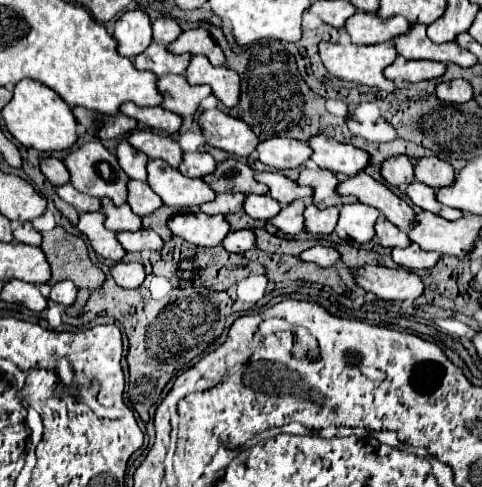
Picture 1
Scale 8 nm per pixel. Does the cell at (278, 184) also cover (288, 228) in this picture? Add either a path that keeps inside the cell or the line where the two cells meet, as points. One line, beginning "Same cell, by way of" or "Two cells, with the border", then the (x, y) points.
Two cells, with the border (282, 207), (292, 204), (295, 200), (304, 199), (306, 201)

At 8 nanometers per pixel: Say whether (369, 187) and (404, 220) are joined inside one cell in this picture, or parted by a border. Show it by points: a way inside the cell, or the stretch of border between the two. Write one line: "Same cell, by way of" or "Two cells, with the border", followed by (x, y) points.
Same cell, by way of (388, 201)

